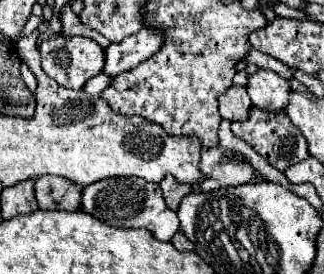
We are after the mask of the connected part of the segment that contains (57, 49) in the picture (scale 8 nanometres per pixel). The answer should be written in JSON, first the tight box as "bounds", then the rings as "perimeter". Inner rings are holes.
{"bounds":[39,36,105,88],"perimeter":[[[85,36],[47,38],[41,44],[39,52],[41,52],[41,62],[43,62],[43,72],[67,88],[81,88],[91,76],[97,76],[103,70],[103,60],[105,60],[103,48],[95,40],[85,38]]]}

